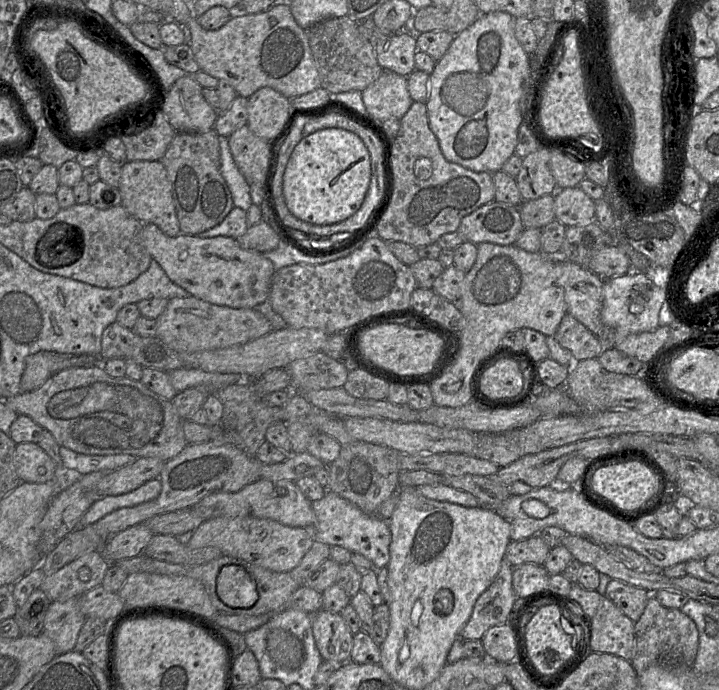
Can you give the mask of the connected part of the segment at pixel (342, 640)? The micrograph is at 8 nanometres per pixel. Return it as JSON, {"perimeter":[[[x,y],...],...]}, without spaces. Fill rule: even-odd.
{"perimeter":[[[322,608],[312,614],[312,631],[323,660],[335,665],[350,660],[354,635],[340,613]]]}

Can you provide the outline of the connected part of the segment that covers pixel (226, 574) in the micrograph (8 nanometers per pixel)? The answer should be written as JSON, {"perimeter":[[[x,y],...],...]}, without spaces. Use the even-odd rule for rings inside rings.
{"perimeter":[[[238,565],[224,566],[219,571],[216,592],[219,599],[231,608],[250,608],[258,600],[256,582]]]}

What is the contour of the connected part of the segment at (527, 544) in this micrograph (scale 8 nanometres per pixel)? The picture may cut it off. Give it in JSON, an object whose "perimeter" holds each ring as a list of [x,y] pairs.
{"perimeter":[[[539,534],[532,537],[510,541],[505,551],[505,560],[512,566],[522,564],[543,565],[551,548]]]}

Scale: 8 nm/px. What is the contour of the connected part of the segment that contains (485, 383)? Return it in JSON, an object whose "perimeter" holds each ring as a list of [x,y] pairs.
{"perimeter":[[[502,358],[486,369],[480,378],[481,391],[490,398],[518,395],[526,384],[522,365],[512,358]]]}

